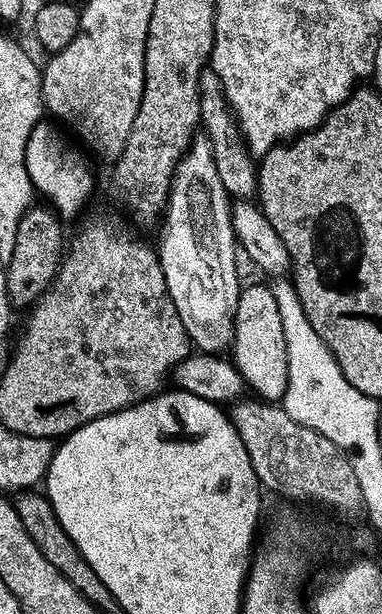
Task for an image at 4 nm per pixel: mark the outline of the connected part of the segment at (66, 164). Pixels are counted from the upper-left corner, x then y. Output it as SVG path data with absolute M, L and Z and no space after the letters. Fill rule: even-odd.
M40 120L32 128L26 145L26 167L35 191L49 202L55 214L69 220L81 212L86 201L94 194L94 174L90 162L74 146L62 139L53 121Z

